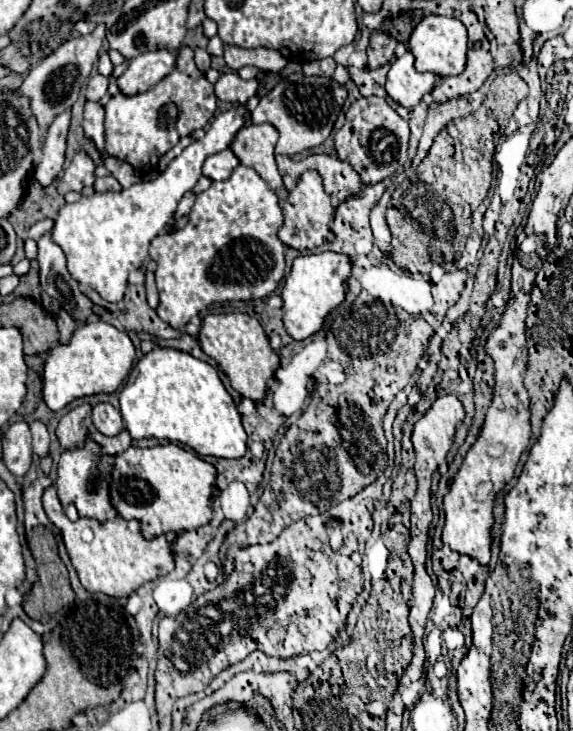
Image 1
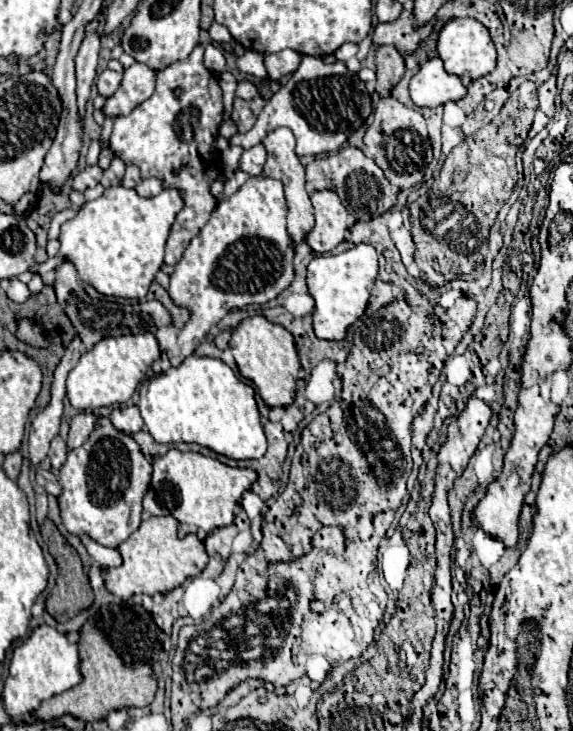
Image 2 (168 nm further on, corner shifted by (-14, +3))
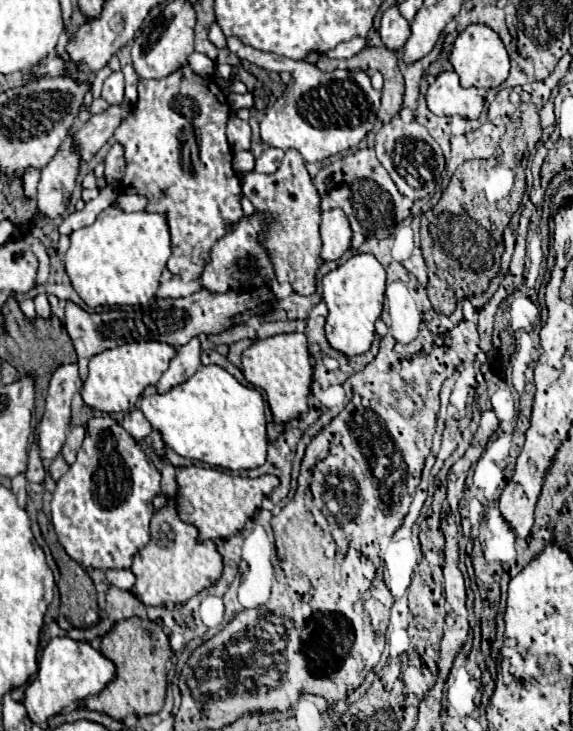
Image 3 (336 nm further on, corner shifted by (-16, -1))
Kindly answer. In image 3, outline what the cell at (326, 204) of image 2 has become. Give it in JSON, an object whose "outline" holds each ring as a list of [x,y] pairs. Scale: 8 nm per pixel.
{"outline":[[[342,210],[322,212],[322,260],[338,260],[350,248],[350,222]]]}

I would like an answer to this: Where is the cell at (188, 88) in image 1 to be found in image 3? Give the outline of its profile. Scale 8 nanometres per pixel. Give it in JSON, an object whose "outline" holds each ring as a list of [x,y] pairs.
{"outline":[[[184,66],[160,80],[140,80],[138,102],[114,132],[114,140],[120,142],[126,150],[122,190],[146,196],[146,212],[166,214],[166,224],[172,236],[172,256],[168,260],[168,270],[178,274],[184,282],[198,280],[202,276],[214,242],[226,236],[244,216],[242,180],[232,168],[232,148],[226,140],[228,118],[230,106],[216,80],[202,78]]]}

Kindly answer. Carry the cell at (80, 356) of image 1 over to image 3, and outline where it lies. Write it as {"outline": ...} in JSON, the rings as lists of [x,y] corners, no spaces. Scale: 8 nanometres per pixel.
{"outline":[[[132,342],[114,350],[104,350],[90,360],[90,374],[80,390],[86,406],[102,412],[126,412],[136,406],[144,388],[156,384],[168,370],[170,360],[176,356],[176,348],[162,342]]]}

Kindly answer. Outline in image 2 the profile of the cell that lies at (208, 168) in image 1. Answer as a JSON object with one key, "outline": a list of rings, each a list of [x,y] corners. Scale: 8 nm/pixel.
{"outline":[[[256,144],[256,146],[242,152],[240,162],[238,162],[238,170],[246,172],[250,176],[256,176],[262,172],[264,162],[266,162],[266,150],[262,144]]]}

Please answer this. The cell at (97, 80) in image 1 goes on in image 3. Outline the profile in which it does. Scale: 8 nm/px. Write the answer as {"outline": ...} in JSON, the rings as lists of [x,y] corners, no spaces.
{"outline":[[[112,72],[106,78],[106,82],[102,86],[102,98],[112,106],[122,104],[122,100],[124,100],[124,76],[122,76],[122,72]]]}

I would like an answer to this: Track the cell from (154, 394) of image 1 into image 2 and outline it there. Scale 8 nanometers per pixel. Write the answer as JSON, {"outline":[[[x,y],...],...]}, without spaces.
{"outline":[[[188,356],[180,366],[172,366],[166,372],[154,374],[140,386],[138,400],[140,414],[146,422],[148,432],[156,442],[196,442],[214,450],[216,454],[224,454],[234,460],[250,460],[262,458],[266,454],[266,436],[260,424],[260,412],[256,408],[254,390],[236,378],[230,366],[226,366],[218,358],[206,356]]]}

